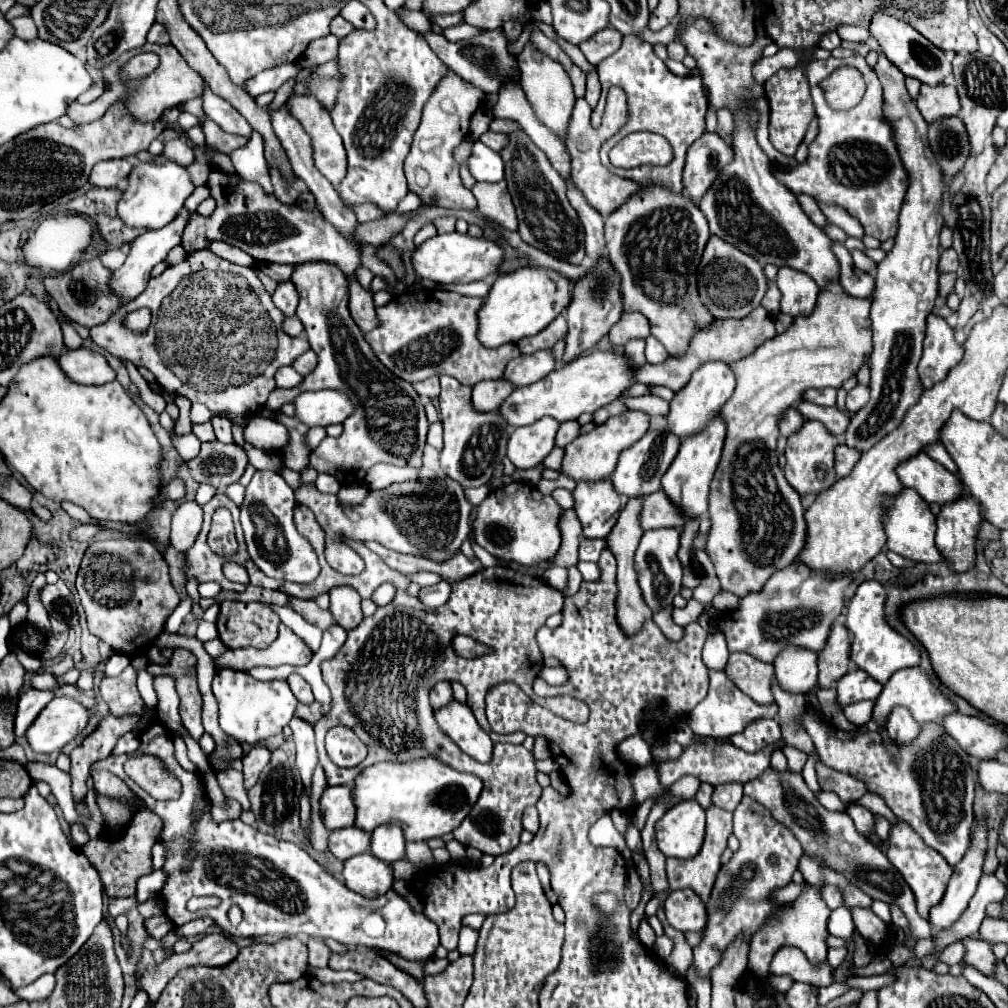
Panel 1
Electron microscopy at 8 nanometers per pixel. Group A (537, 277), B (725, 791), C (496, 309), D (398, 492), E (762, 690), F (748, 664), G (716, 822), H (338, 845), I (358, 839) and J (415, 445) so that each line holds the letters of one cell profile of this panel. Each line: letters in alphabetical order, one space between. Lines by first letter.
A C
B
D
E F
G
H I
J

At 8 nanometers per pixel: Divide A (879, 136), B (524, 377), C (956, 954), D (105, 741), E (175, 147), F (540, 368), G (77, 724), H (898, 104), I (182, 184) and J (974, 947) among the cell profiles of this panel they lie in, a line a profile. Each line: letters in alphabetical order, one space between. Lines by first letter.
A
B F
C
D
E
G
H
I
J

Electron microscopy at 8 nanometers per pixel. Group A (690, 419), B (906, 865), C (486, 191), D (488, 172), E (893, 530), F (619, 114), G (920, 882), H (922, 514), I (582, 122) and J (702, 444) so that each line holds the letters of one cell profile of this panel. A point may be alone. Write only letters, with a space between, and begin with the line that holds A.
A
B G
C
D
E H
F I
J

